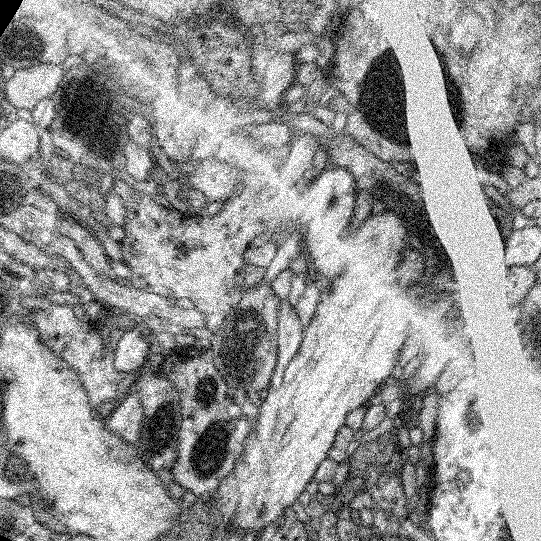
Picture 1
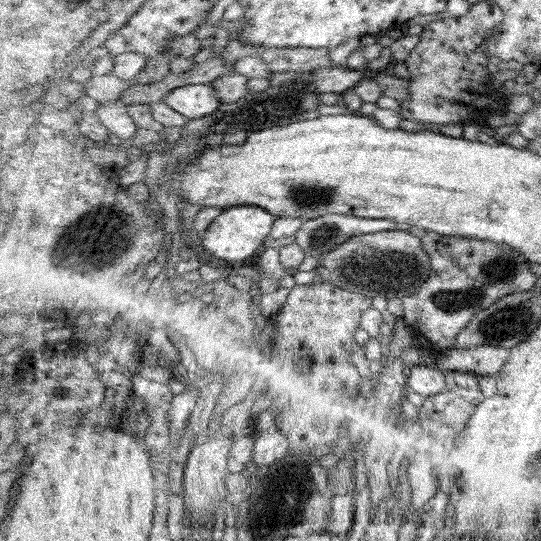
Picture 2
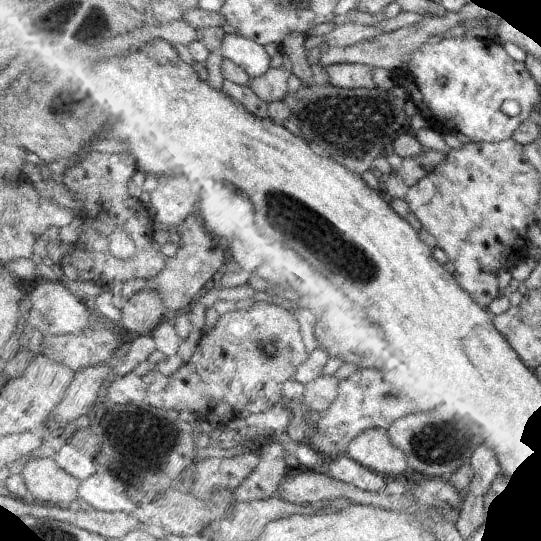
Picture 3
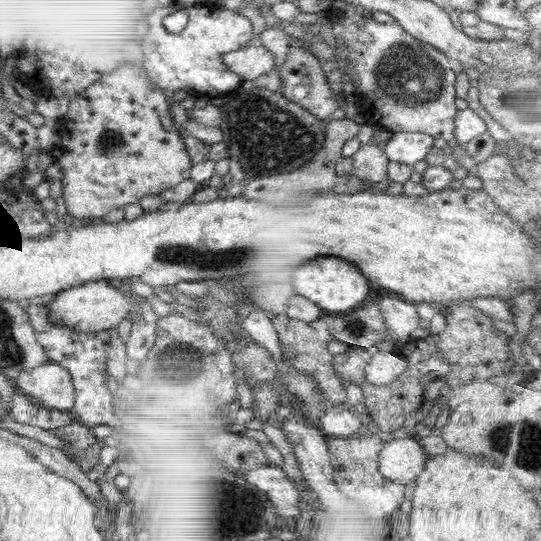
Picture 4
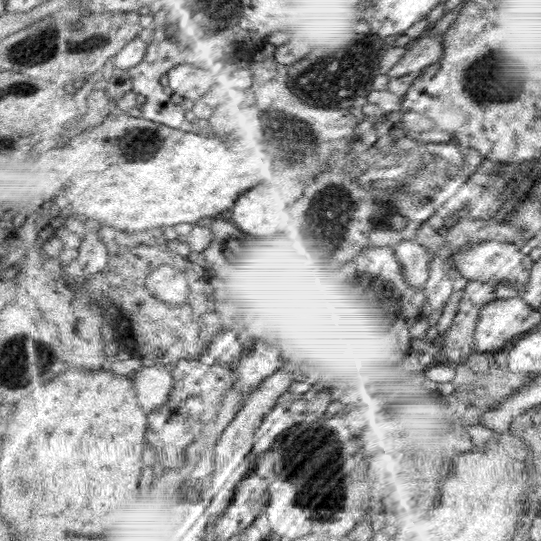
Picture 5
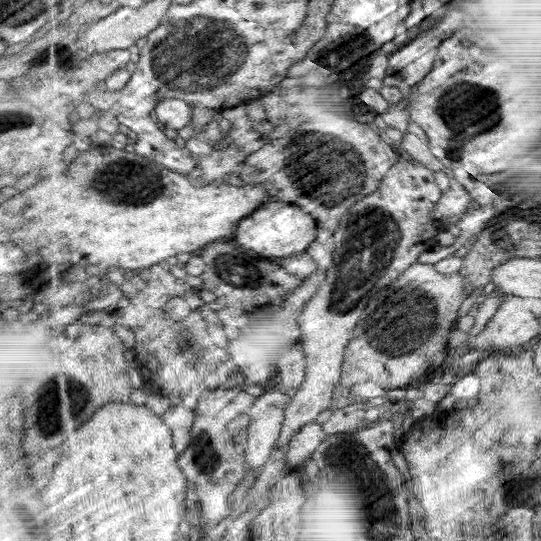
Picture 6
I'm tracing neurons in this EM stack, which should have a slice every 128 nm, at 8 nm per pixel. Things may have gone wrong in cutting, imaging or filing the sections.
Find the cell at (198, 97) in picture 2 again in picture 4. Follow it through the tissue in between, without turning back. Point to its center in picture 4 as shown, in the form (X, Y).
(409, 148)

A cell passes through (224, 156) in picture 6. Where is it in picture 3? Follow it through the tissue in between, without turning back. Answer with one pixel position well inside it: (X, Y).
(273, 87)

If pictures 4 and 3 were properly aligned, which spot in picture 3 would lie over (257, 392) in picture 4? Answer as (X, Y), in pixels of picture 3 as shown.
(195, 326)

